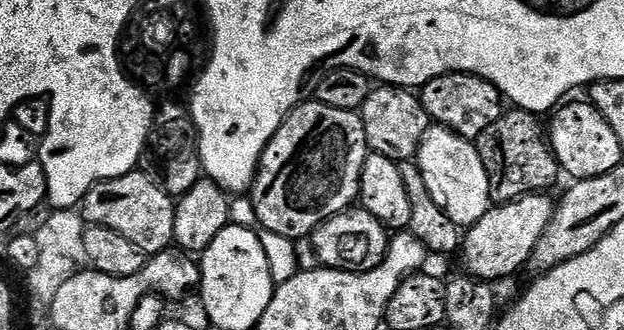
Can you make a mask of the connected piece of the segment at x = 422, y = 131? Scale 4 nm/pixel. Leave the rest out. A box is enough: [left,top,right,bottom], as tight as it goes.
[360,84,432,163]

